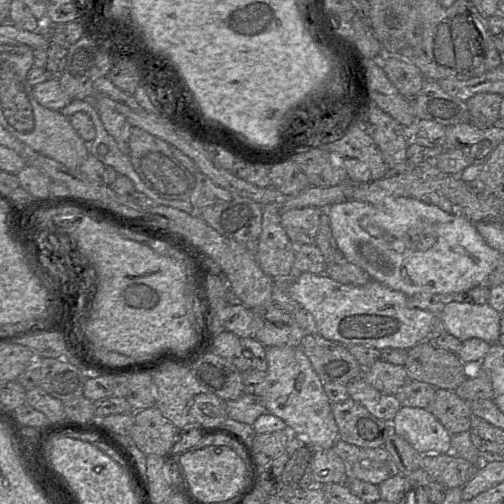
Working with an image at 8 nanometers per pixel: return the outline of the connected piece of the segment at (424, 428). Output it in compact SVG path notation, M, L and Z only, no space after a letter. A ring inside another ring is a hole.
M402 406L391 427L421 455L452 450L452 435L427 408Z

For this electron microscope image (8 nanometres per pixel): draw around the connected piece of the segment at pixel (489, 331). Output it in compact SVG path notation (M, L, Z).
M446 301L438 315L443 330L462 342L479 338L490 344L498 342L500 332L500 313L489 303Z

